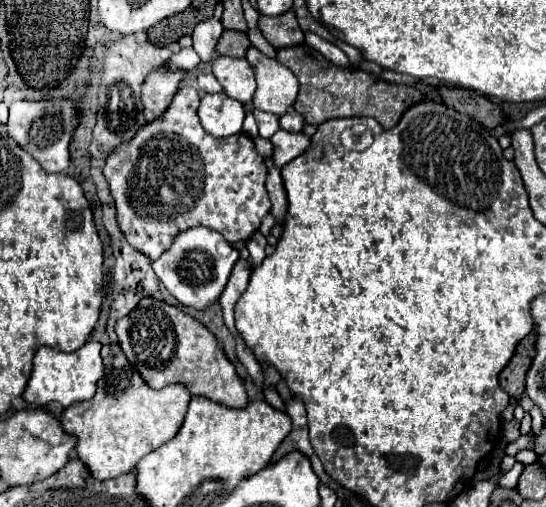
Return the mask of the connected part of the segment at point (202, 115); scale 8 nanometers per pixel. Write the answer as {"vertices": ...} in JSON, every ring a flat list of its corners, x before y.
{"vertices":[[225,93,203,95,199,107,199,119,203,129,213,137,229,137,241,133,245,119,243,105]]}

